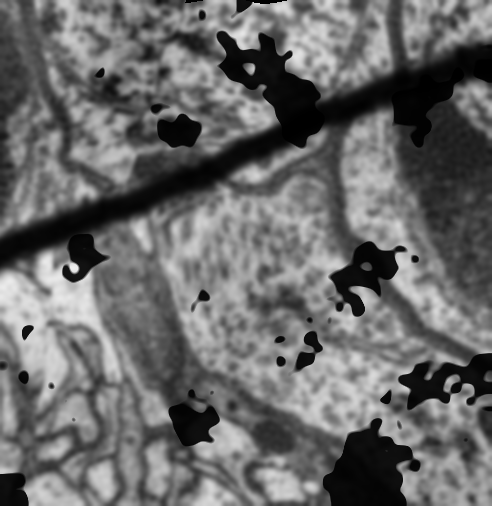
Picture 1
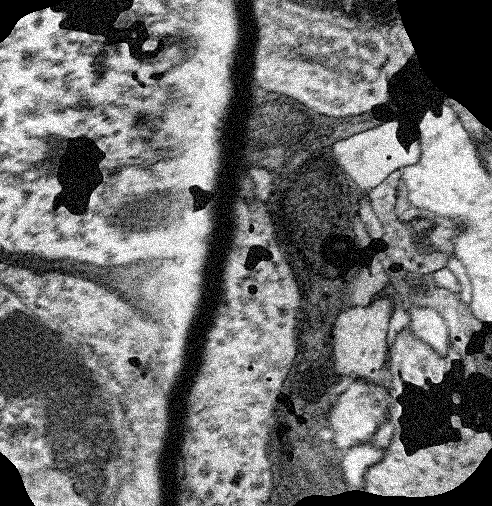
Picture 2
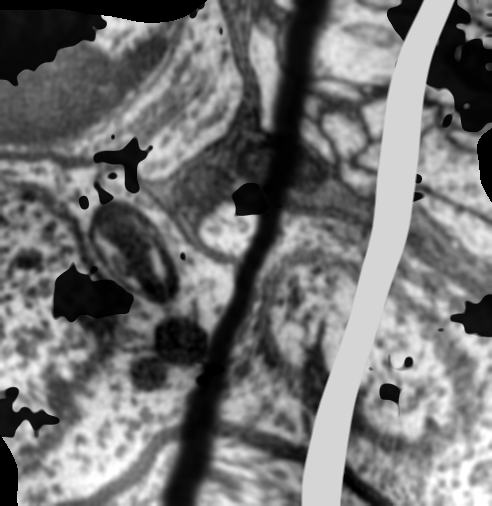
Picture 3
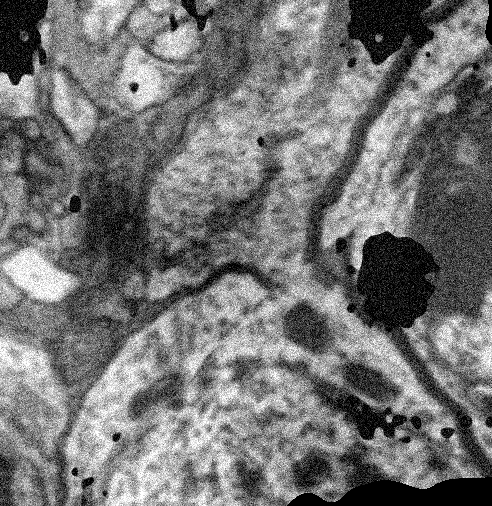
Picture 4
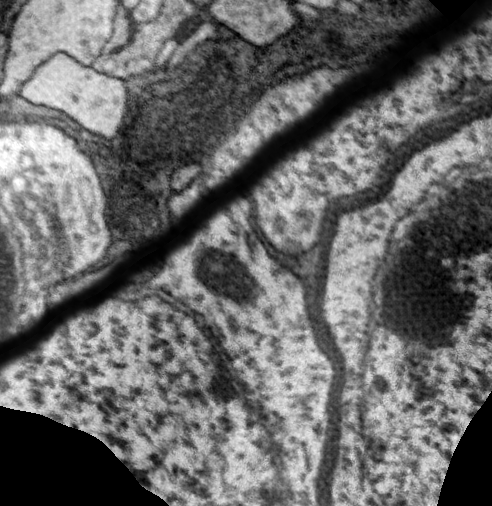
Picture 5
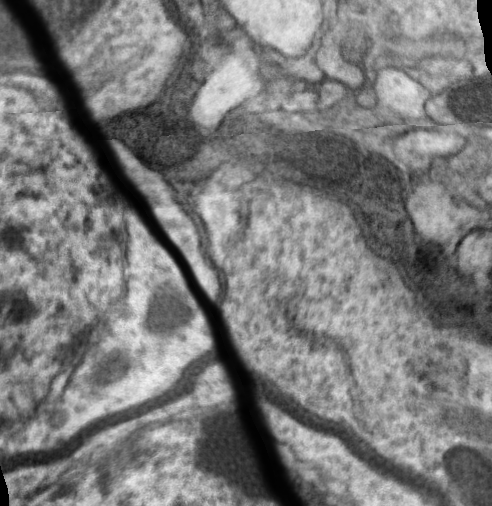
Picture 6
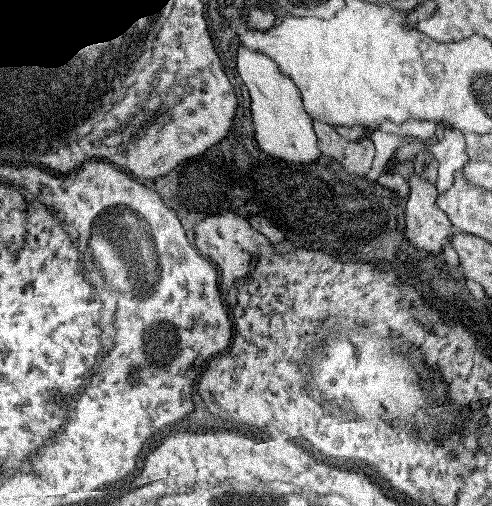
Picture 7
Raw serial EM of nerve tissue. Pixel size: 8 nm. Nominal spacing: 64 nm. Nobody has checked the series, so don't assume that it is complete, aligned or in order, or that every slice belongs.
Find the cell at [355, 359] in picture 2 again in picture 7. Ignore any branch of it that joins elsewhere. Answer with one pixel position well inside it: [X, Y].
[427, 228]

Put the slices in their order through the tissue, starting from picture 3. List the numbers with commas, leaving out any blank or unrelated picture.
3, 7, 5, 2, 1, 6, 4

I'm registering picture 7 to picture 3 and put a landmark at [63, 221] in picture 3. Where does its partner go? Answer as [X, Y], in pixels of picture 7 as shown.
[59, 237]

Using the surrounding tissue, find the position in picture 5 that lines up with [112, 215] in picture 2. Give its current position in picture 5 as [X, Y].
[257, 307]

